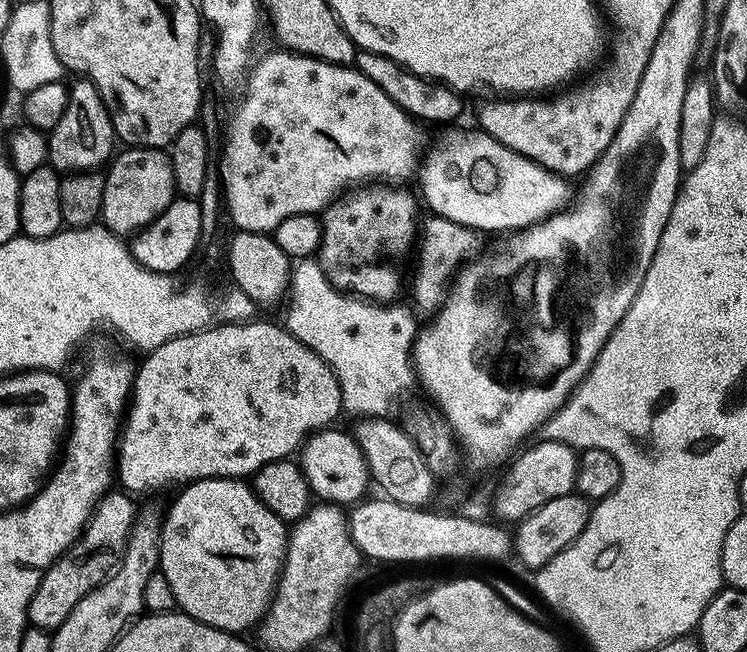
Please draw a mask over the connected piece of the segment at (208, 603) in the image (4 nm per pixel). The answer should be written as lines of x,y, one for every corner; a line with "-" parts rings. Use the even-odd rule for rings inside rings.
217,476
211,480
194,480
187,486
179,489
180,497
168,508
168,513
163,513
160,526
160,567
159,572
170,582
170,590
174,590
176,608
184,615
194,618
211,628
217,628
223,632
244,634
247,628
255,629
264,618
272,596
276,593
276,584
280,580
280,570
284,566
284,555
288,549
289,525
280,520
274,510
270,510
261,501
251,483
240,478

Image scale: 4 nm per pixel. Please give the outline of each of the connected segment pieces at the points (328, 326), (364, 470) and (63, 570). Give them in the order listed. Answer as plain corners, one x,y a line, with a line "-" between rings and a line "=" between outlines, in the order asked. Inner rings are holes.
312,258
301,259
293,267
287,304
288,313
285,314
283,323
289,334
328,363
330,370
338,378
343,411
349,412
352,418
387,417
391,413
388,411
411,390
412,384
414,388
417,378
412,366
412,342
418,331
418,323
416,324
417,317
411,307
392,308
396,306
385,306
380,302
341,292
324,277
319,263
=
336,426
312,433
299,449
298,463
308,480
311,495
321,501
337,506
352,506
365,499
364,491
368,484
370,488
368,463
358,442
347,431
339,432
=
120,490
105,492
104,497
93,510
92,517
88,519
84,532
46,569
44,577
38,582
38,590
34,590
34,598
30,598
28,603
28,623
31,627
41,628
50,633
55,632
62,626
62,622
66,622
66,618
70,618
70,610
74,610
74,606
78,606
78,602
82,602
82,598
86,598
86,594
93,592
101,582
107,580
116,571
128,545
132,527
136,525
138,507
136,508
136,504
132,500
135,499
131,495

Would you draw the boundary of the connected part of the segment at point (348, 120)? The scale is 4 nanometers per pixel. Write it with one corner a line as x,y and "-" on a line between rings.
275,50
276,52
264,52
252,64
248,72
248,81
244,84
244,97
240,105
232,112
232,121
228,128
222,132
222,151
219,154
218,167
220,171
220,183
222,185
222,200
226,205
226,216
236,223
235,227
242,232
267,232
275,233
276,227
286,218
294,215
306,215
308,213
320,214
332,203
333,200
345,195
349,190
357,186
368,186
373,182
383,182
393,186
403,185
417,175
422,159
422,147
420,148
421,125
413,120
408,113
402,111
396,103
366,74
362,74
355,66
343,64
328,64
324,60
316,60
312,56
301,56
298,52
287,50

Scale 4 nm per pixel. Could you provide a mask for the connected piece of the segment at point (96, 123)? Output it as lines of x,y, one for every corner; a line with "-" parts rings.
76,78
73,81
68,89
65,113
46,136
48,143
47,163
61,174
91,172
107,165
113,155
112,119
108,117
108,111
98,90
89,80

